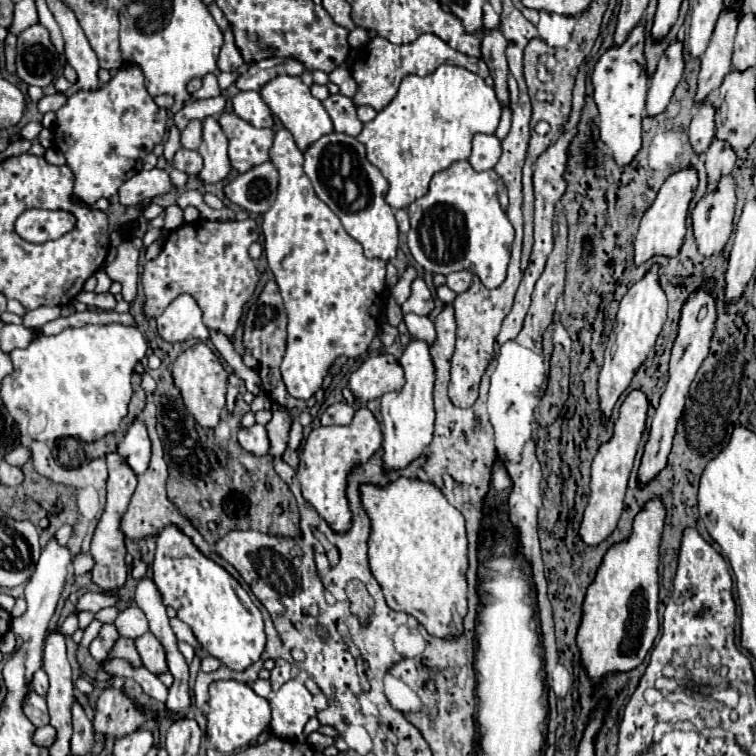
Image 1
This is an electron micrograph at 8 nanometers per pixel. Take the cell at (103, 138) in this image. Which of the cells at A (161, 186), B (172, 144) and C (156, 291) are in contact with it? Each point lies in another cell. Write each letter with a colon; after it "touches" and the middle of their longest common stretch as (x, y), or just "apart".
A: touches (128, 178)
B: touches (167, 130)
C: apart

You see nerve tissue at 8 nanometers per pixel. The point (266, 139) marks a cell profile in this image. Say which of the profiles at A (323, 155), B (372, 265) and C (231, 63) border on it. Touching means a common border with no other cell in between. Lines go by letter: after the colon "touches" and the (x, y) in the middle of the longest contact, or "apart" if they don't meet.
A: apart
B: touches (271, 146)
C: apart

